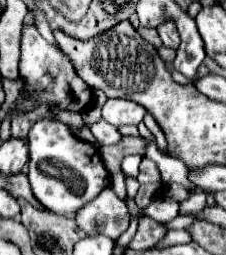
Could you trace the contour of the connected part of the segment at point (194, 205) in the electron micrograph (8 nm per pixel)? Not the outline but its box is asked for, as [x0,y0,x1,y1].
[183,191,207,211]

